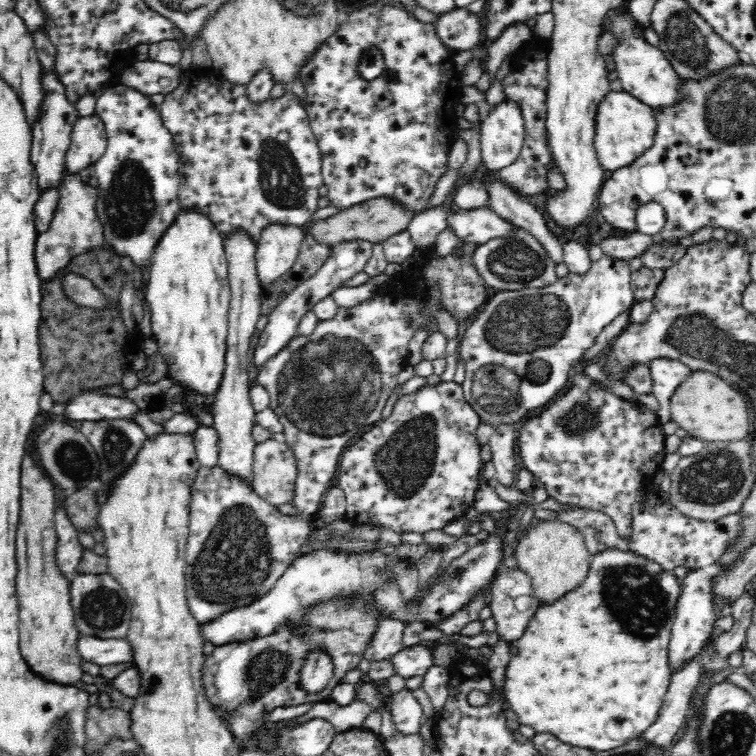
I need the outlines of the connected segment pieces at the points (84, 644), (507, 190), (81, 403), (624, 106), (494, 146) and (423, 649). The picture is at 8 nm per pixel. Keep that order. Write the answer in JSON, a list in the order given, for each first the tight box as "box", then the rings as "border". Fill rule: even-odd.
[{"box":[77,635,134,667],"border":[[[81,635],[77,649],[84,661],[90,661],[100,667],[120,664],[134,660],[134,649],[127,637],[103,639]]]},{"box":[486,181,563,265],"border":[[[490,181],[486,185],[490,193],[488,207],[514,228],[522,227],[530,231],[556,265],[563,263],[563,244],[549,230],[544,216],[503,182]]]},{"box":[64,388,140,420],"border":[[[96,388],[80,390],[66,403],[64,414],[70,420],[104,420],[104,418],[134,418],[140,410],[126,397],[100,394]]]},{"box":[595,90,656,172],"border":[[[608,90],[598,104],[595,118],[595,151],[604,170],[614,172],[632,164],[654,142],[656,119],[652,107],[644,104],[629,92]]]},{"box":[481,98,525,171],"border":[[[505,98],[491,106],[481,124],[481,162],[490,171],[499,171],[516,162],[525,141],[525,120],[522,109],[515,100]]]},{"box":[391,643,432,680],"border":[[[417,643],[410,647],[404,647],[398,654],[391,659],[395,666],[396,675],[404,677],[406,680],[411,677],[423,677],[431,666],[432,643]]]}]

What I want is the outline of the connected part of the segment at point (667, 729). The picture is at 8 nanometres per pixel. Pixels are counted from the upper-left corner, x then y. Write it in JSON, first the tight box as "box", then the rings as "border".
{"box":[640,658,701,750],"border":[[[696,658],[689,660],[676,674],[671,676],[660,714],[656,721],[640,734],[642,740],[657,750],[666,750],[671,746],[680,726],[686,721],[689,706],[694,693],[701,682],[700,665]]]}

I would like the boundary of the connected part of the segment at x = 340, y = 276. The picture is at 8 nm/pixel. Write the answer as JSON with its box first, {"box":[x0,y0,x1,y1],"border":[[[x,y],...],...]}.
{"box":[253,240,374,367],"border":[[[352,240],[334,245],[330,252],[330,257],[324,262],[323,266],[312,276],[300,282],[290,294],[283,298],[282,302],[275,306],[268,315],[266,328],[260,334],[257,347],[253,352],[253,364],[259,367],[273,356],[276,356],[284,347],[290,344],[297,336],[299,322],[303,316],[313,310],[317,302],[323,301],[331,296],[336,290],[336,286],[342,286],[346,280],[350,280],[355,274],[363,272],[368,260],[372,257],[372,246],[374,244],[366,240]]]}

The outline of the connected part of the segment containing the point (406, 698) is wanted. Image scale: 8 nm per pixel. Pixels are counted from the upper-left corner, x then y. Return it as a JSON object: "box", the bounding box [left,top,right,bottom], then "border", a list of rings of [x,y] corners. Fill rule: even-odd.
{"box":[389,687,424,735],"border":[[[405,687],[390,696],[389,710],[394,724],[402,734],[417,735],[424,720],[423,711],[412,690]]]}

